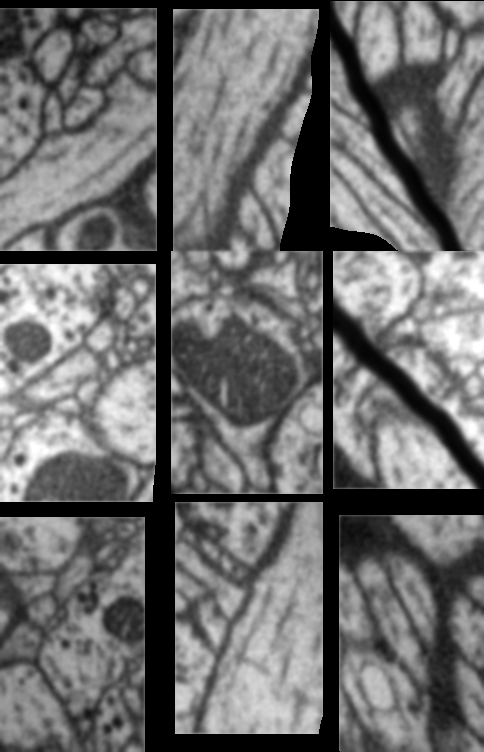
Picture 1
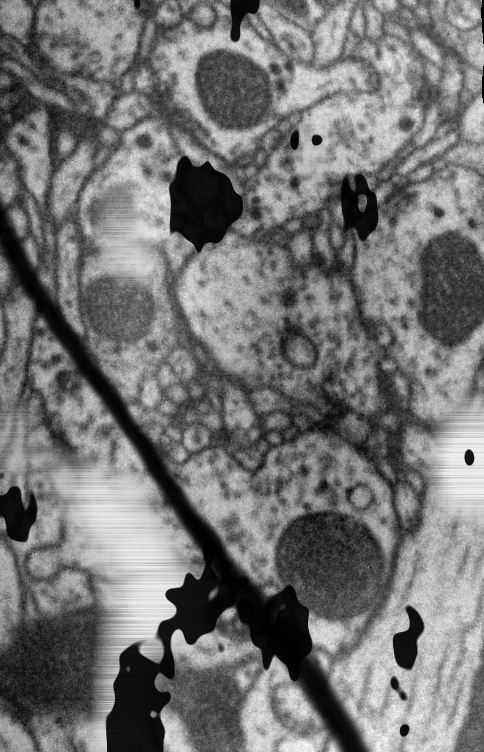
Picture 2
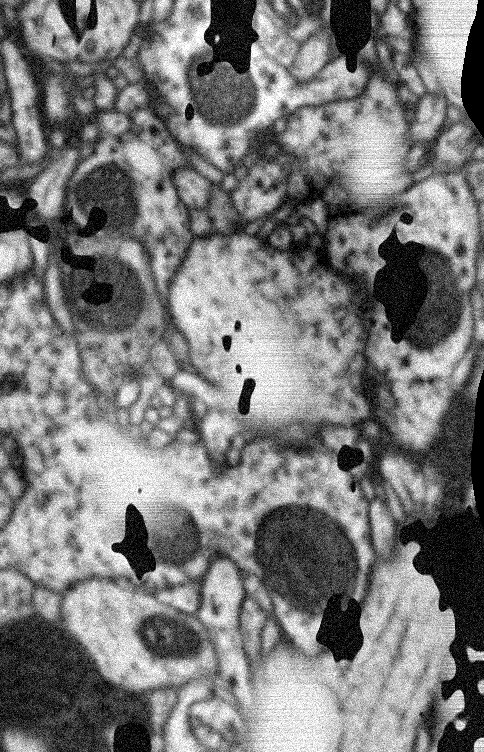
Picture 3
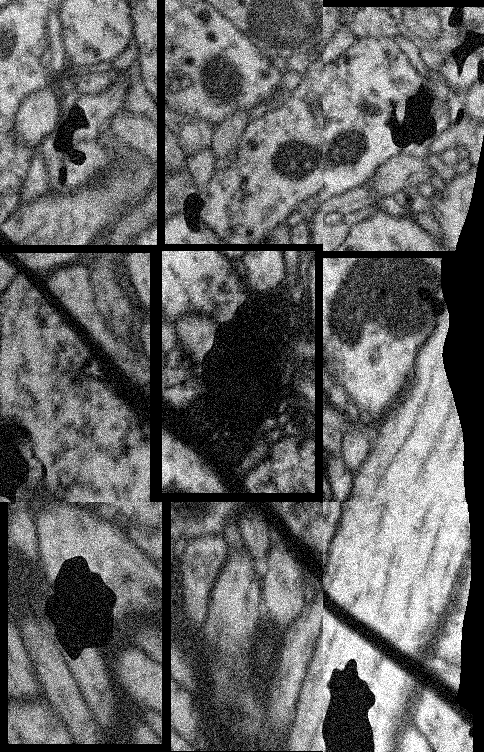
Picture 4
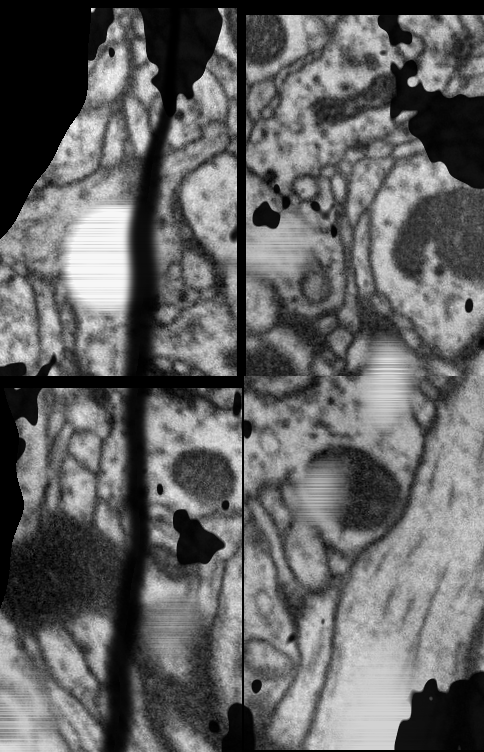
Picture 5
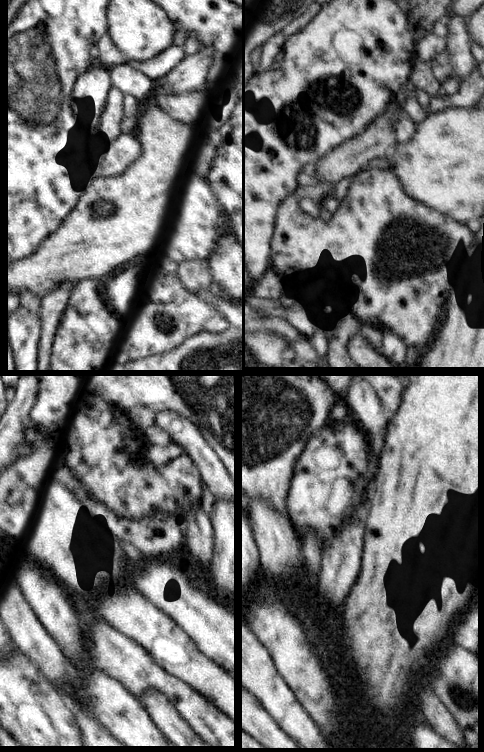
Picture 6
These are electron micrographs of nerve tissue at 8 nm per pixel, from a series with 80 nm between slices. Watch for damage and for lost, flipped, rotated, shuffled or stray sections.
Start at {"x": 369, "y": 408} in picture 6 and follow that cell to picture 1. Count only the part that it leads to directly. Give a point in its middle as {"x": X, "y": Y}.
{"x": 214, "y": 627}

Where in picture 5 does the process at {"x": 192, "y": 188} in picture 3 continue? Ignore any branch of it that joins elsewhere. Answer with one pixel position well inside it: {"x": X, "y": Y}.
{"x": 214, "y": 103}

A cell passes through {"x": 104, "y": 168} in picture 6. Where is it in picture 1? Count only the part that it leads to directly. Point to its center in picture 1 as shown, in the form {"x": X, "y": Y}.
{"x": 88, "y": 101}

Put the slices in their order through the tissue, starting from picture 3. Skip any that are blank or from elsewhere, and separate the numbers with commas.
3, 2, 5, 4, 1, 6

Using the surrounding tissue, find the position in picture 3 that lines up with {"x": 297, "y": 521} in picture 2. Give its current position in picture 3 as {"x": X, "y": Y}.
{"x": 273, "y": 511}

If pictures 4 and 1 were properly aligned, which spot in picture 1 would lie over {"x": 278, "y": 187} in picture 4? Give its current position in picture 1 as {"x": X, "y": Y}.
{"x": 111, "y": 650}

